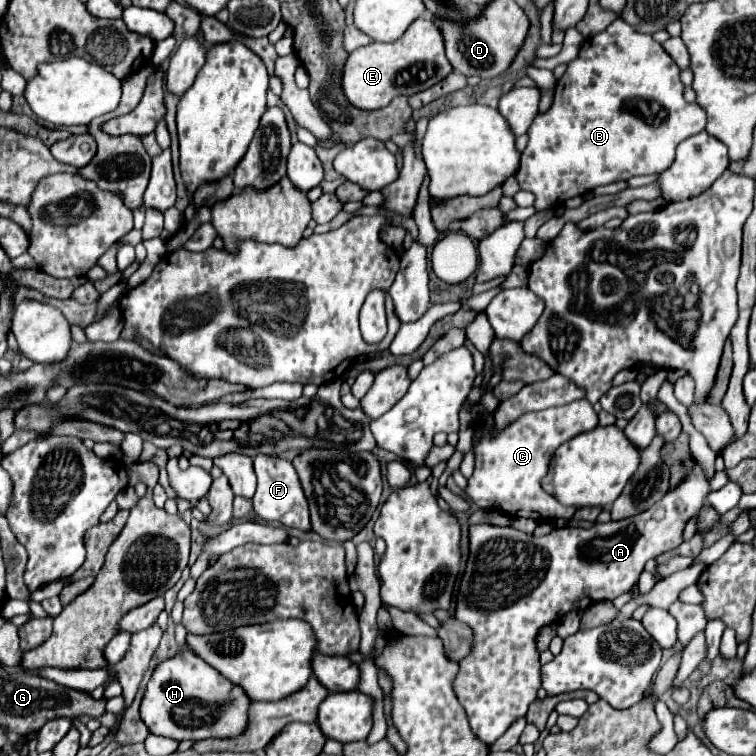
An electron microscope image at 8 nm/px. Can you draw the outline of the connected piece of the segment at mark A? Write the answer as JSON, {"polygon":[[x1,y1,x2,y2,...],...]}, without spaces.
{"polygon":[[695,464,695,472,683,484,671,490,649,510,625,520,609,520,605,524,595,522,591,528,555,528,541,538,519,532,511,526,475,524,469,528,471,554,461,578,455,618,473,628,475,646,473,652,459,662,461,672,455,686,457,698,469,716,471,730,483,742,493,744,519,716,527,714,529,704,537,698,537,690,541,688,541,664,535,648,537,630,557,622,557,618,571,610,583,610,593,602,613,600,619,594,625,594,639,580,647,560,681,544,685,522,699,512,707,494,709,484,701,468]]}

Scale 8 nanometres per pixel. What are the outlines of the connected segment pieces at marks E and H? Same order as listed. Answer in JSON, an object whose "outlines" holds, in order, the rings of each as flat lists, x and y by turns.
{"outlines":[[[417,18,397,42,371,42,349,54,343,68,345,96,363,110,379,110,391,102,397,94,417,94,433,84,445,80,453,72,451,62,445,56,445,40,441,28,433,18]],[[185,648,155,668,155,672,147,684,147,692,143,696,141,720,147,724,151,734,169,736,173,740,235,738,235,736,241,736,245,732,245,728,249,726,249,706,251,706,251,698,247,696,247,692,241,686,237,686,231,680,227,680,225,676,221,676,221,672,217,672,215,668,211,668,211,664,201,660,201,656,197,656,189,648]]]}

